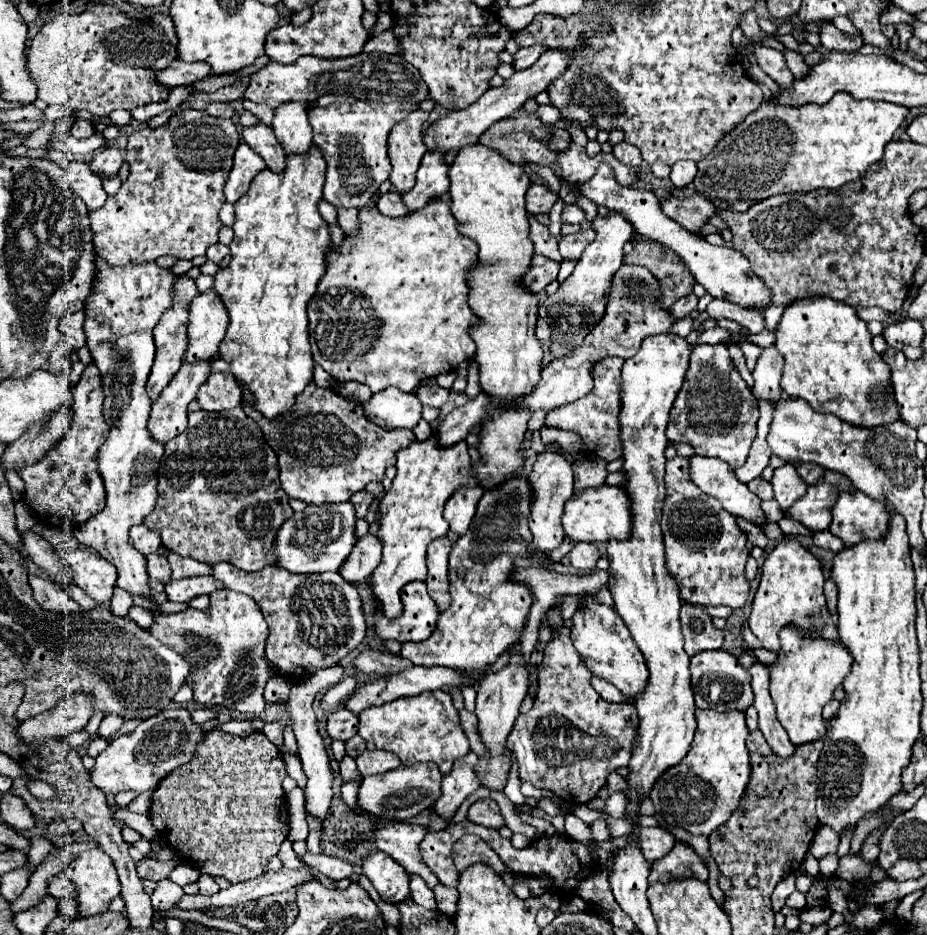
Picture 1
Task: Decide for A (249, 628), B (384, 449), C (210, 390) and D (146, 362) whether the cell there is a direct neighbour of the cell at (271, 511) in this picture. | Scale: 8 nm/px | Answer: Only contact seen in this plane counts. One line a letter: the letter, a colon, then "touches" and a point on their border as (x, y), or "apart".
A: apart
B: touches (270, 446)
C: touches (219, 411)
D: touches (157, 485)

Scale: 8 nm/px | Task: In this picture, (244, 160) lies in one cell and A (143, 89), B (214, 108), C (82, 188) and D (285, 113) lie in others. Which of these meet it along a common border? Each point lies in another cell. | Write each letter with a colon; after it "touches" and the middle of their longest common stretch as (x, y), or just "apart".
A: apart
B: apart
C: apart
D: apart

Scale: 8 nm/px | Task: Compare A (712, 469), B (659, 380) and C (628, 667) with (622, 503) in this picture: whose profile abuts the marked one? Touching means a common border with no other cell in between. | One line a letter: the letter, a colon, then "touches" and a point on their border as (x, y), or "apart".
A: apart
B: touches (632, 517)
C: apart

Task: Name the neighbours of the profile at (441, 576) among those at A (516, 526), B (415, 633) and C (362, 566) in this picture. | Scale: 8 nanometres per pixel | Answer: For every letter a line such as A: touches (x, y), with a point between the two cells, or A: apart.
A: touches (448, 582)
B: touches (431, 597)
C: apart

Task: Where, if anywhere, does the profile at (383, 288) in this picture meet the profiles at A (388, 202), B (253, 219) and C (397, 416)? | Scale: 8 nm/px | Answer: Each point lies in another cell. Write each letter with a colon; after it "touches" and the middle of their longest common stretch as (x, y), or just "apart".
A: touches (388, 215)
B: touches (308, 303)
C: touches (395, 387)

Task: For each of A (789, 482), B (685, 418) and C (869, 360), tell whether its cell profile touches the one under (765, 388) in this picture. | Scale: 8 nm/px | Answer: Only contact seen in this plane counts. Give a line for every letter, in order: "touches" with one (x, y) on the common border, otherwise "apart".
A: apart
B: touches (752, 395)
C: touches (782, 369)

